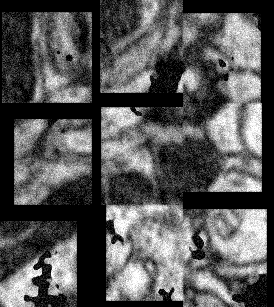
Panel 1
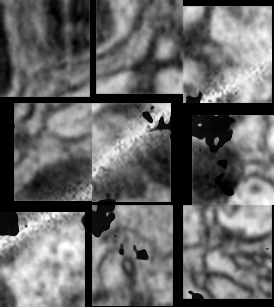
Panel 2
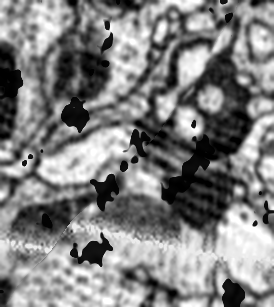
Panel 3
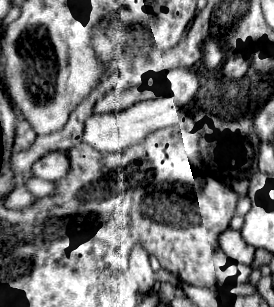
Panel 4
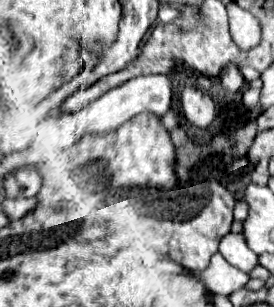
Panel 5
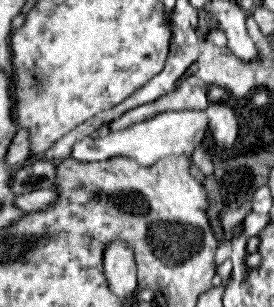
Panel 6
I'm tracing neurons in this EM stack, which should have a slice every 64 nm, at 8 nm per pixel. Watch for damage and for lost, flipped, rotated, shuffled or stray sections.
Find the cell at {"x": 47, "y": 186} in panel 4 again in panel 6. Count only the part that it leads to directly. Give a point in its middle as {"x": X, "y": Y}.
{"x": 31, "y": 203}

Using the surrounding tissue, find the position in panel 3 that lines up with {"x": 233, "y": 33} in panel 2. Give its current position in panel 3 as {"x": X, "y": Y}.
{"x": 256, "y": 63}

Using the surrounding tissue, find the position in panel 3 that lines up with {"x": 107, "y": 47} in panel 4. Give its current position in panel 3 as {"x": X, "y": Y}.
{"x": 65, "y": 77}

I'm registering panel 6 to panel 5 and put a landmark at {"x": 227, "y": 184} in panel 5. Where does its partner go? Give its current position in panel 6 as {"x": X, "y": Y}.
{"x": 214, "y": 241}

